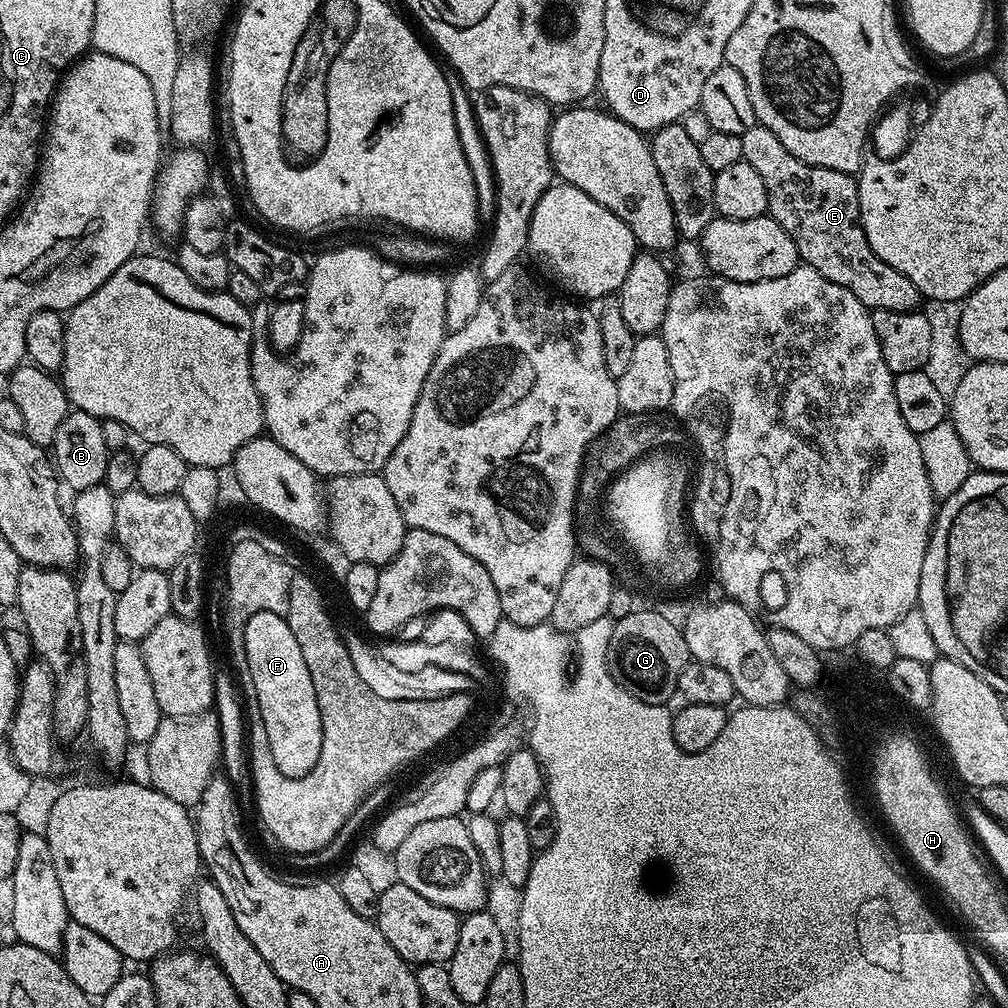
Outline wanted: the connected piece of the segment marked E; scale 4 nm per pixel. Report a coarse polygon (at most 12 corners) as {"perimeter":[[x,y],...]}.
{"perimeter":[[758,122],[740,137],[767,215],[807,267],[870,310],[918,286],[860,225],[855,175],[794,158]]}

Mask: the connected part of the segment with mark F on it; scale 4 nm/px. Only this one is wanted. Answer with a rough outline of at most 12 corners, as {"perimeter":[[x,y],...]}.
{"perimeter":[[281,613],[244,641],[274,766],[310,774],[322,718],[302,649]]}

